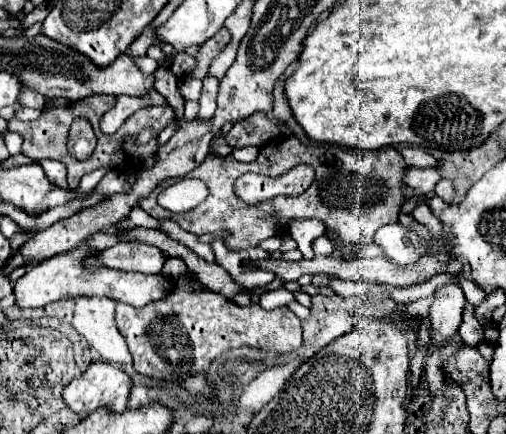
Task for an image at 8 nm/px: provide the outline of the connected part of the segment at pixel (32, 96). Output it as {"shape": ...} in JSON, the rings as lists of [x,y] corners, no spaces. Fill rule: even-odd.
{"shape":[[[24,87],[24,89],[22,89],[22,95],[18,95],[18,103],[20,103],[22,107],[32,107],[32,109],[42,111],[46,99],[44,99],[38,91],[32,91],[32,89],[26,89],[26,87]]]}

